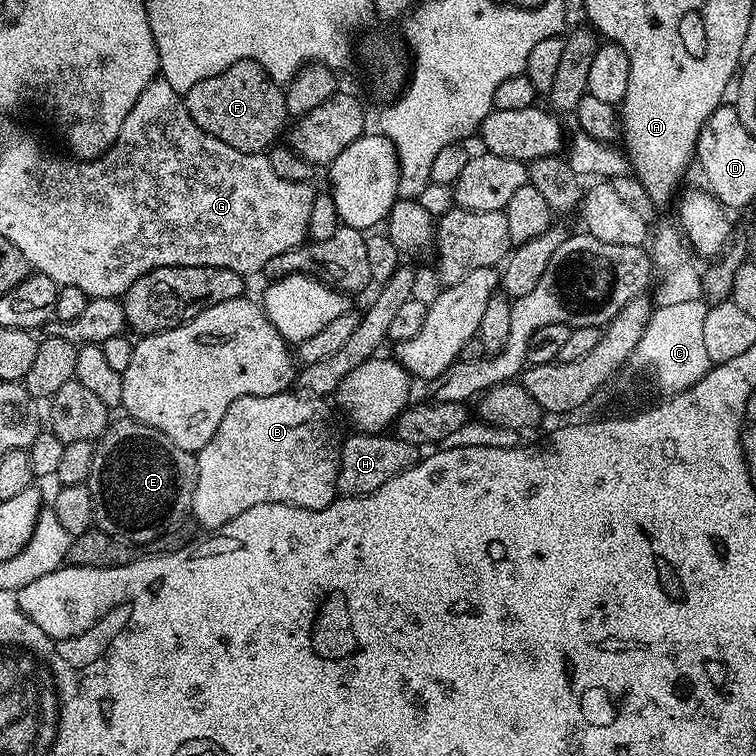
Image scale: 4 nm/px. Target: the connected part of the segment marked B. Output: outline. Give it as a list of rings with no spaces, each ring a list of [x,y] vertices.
[[[296,390],[279,392],[269,396],[243,396],[235,400],[230,406],[230,410],[226,410],[226,414],[222,414],[222,422],[218,422],[218,430],[214,430],[214,438],[210,438],[210,442],[206,442],[206,446],[202,446],[202,450],[195,453],[198,478],[190,509],[191,515],[193,517],[196,515],[194,517],[195,523],[201,529],[215,530],[226,526],[226,522],[238,518],[238,514],[244,513],[245,510],[250,510],[250,506],[262,506],[263,504],[292,504],[296,508],[309,508],[310,510],[322,510],[326,506],[330,506],[338,496],[336,479],[340,465],[340,450],[338,439],[336,440],[336,432],[332,429],[332,412],[328,409],[328,403],[327,399],[301,394]]]

